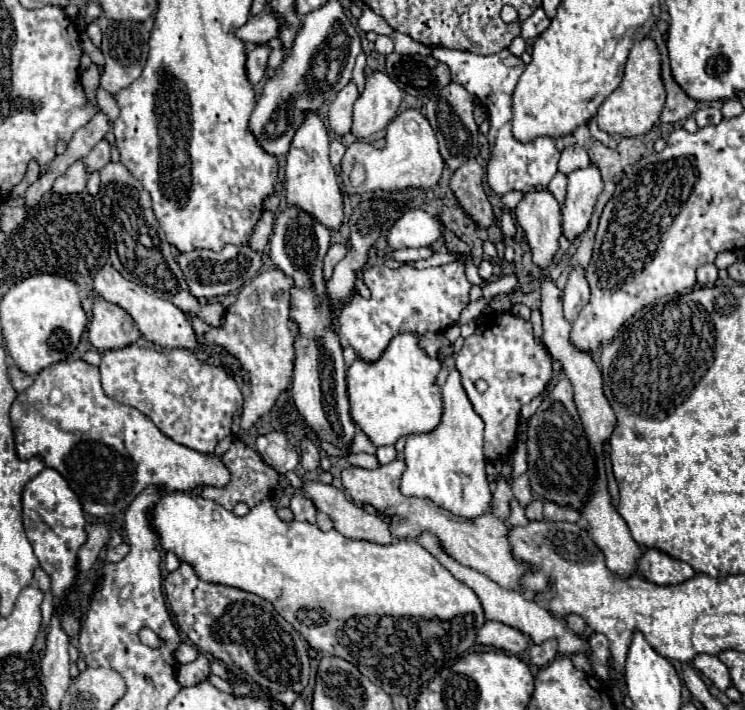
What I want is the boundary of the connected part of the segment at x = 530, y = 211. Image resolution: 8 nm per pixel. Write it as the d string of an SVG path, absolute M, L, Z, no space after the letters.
M547 191L527 193L515 207L515 217L525 231L531 247L533 263L547 271L553 265L561 237L561 211L559 203Z

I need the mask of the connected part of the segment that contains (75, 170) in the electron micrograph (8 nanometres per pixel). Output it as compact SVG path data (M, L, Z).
M77 161L73 163L63 175L57 177L53 189L57 193L83 193L85 191L85 185L87 185L87 177L89 177L89 171L85 167L83 161Z

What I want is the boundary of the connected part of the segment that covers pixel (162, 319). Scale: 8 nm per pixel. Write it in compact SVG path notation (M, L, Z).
M105 265L97 273L97 277L93 281L93 289L107 303L115 303L121 309L125 309L133 317L133 321L137 323L143 339L147 339L149 343L159 345L159 347L169 347L169 349L179 347L179 349L189 349L189 351L193 351L199 345L199 337L197 337L195 329L191 327L191 321L183 315L181 309L177 309L173 303L169 303L165 299L159 299L155 295L149 295L137 283L133 283L133 281L121 277L117 271L113 271L111 265Z

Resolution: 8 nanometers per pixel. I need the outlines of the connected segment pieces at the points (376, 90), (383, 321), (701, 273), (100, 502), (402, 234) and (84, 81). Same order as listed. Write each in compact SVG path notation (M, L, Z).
M369 73L365 91L353 107L351 133L363 141L389 125L403 99L401 89L385 73Z
M461 261L421 271L409 265L401 269L389 269L385 265L369 267L363 273L363 281L371 289L371 299L367 301L355 293L351 301L347 301L339 311L339 325L341 345L351 345L357 355L367 361L379 359L389 341L399 333L439 333L455 325L461 311L469 303L471 289Z
M703 265L697 269L697 283L701 287L713 287L717 281L717 267L715 265Z
M61 361L61 363L55 363L55 365L47 367L47 369L43 369L43 371L35 377L33 387L17 395L17 399L15 399L13 407L11 407L11 423L13 423L13 431L15 431L15 439L17 439L17 441L15 441L15 443L17 443L17 445L15 445L15 447L17 447L17 455L19 455L21 459L29 459L29 457L33 457L33 455L43 457L43 461L45 461L47 467L53 467L55 471L59 471L59 473L65 477L65 481L71 485L71 489L79 495L79 501L81 501L83 509L85 509L89 515L93 515L93 517L117 515L117 513L125 511L125 509L133 503L133 499L135 499L139 493L143 493L147 487L159 487L161 491L195 491L195 489L203 489L203 487L225 487L225 485L229 485L229 481L231 481L231 471L225 467L221 455L215 455L215 453L199 453L199 451L195 451L195 449L189 449L189 447L185 447L185 445L179 445L179 443L171 441L167 435L163 435L163 433L153 425L153 421L147 419L147 417L145 417L141 411L137 411L135 407L123 405L123 403L119 403L119 401L115 401L115 399L109 399L109 397L103 393L103 389L101 389L99 369L93 367L93 365L89 365L89 363L85 363L85 361Z
M409 209L403 213L387 235L391 249L427 247L437 239L441 239L441 221L421 209Z
M91 63L91 67L85 71L85 75L81 77L81 85L83 85L83 89L85 89L85 93L87 93L87 99L91 101L91 103L95 103L95 87L99 85L99 69L97 69L97 65L95 63Z

